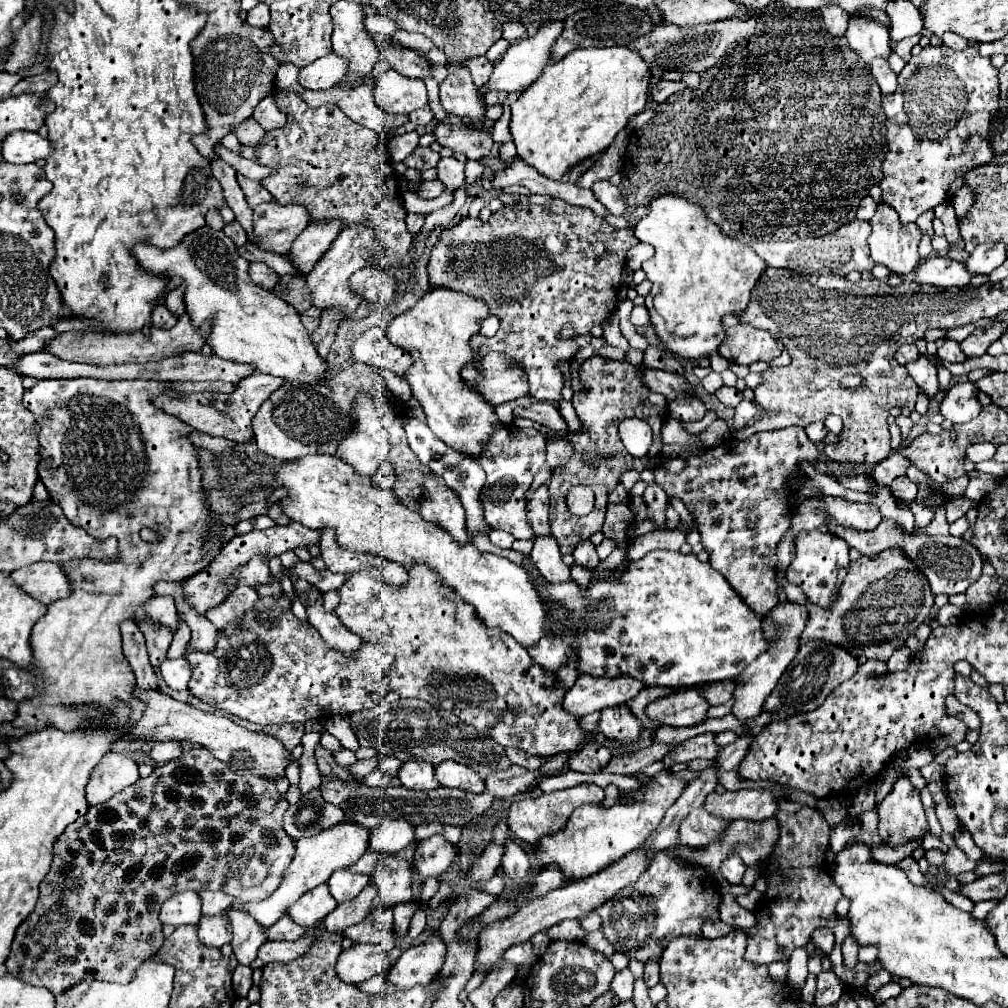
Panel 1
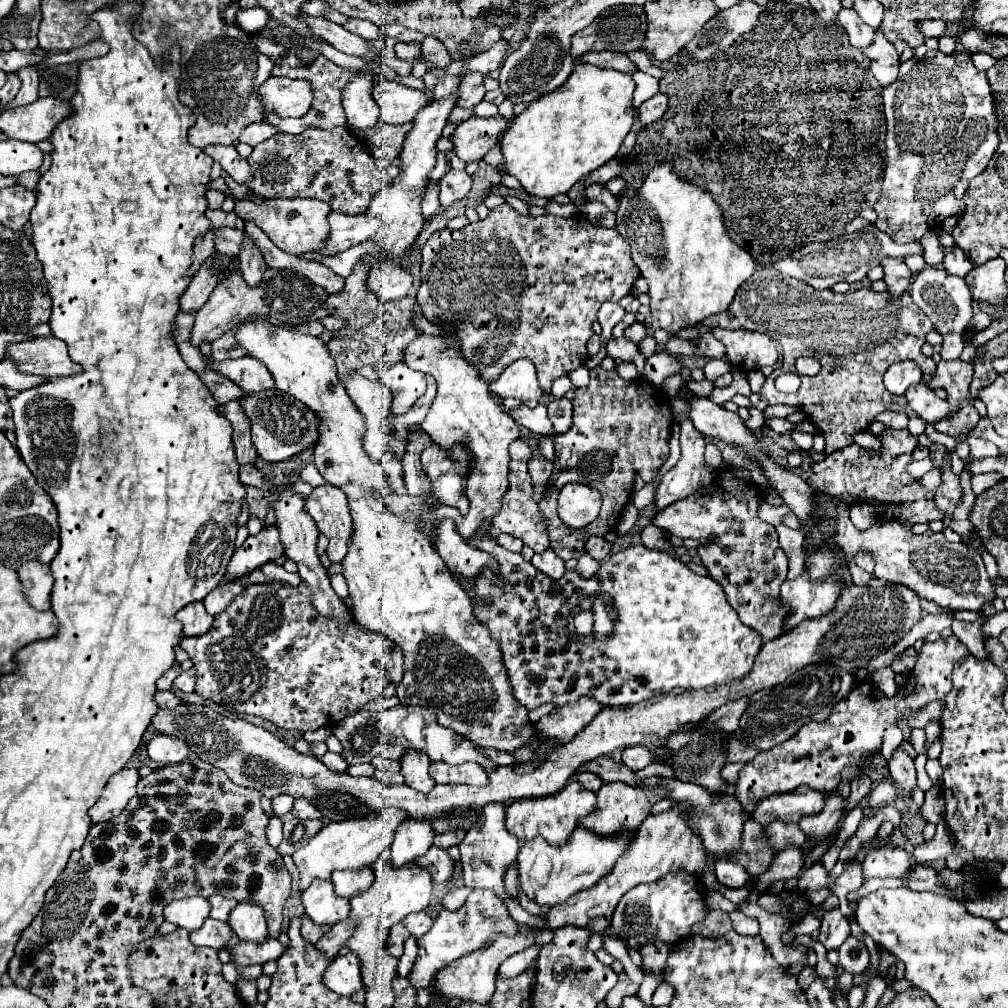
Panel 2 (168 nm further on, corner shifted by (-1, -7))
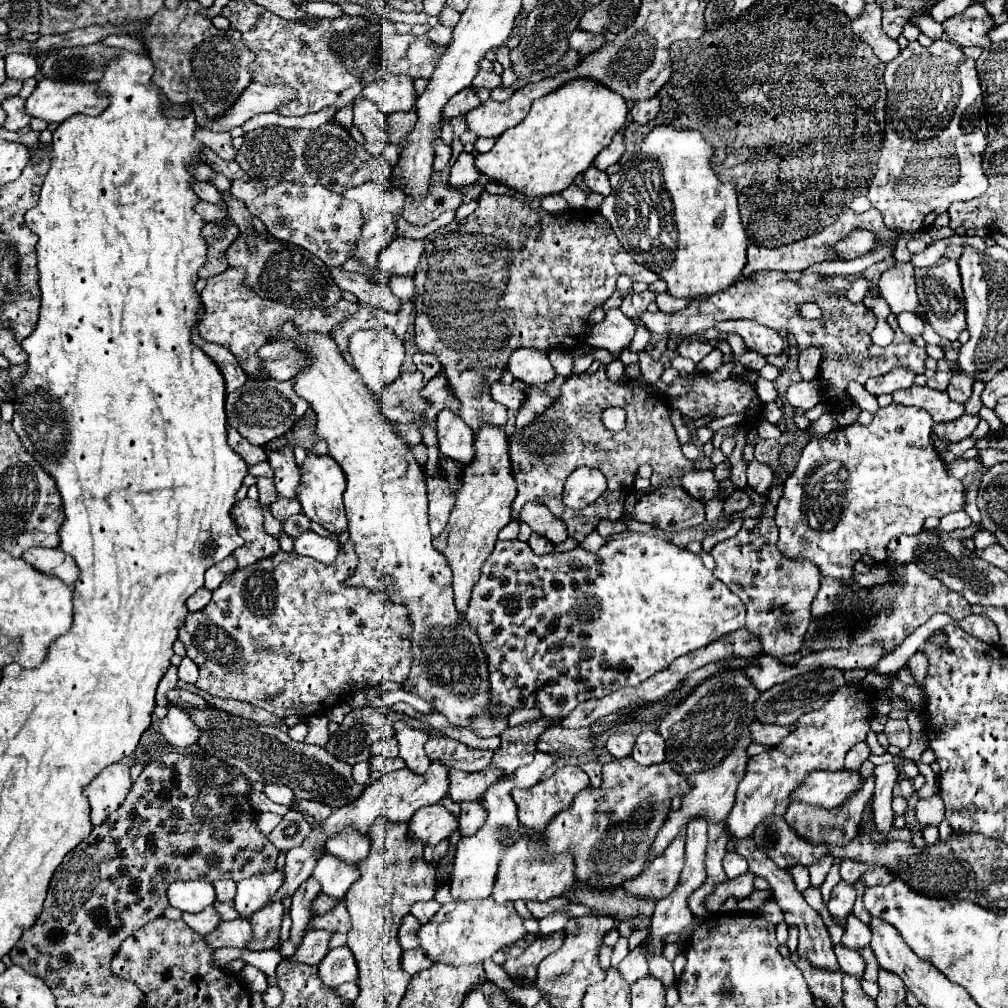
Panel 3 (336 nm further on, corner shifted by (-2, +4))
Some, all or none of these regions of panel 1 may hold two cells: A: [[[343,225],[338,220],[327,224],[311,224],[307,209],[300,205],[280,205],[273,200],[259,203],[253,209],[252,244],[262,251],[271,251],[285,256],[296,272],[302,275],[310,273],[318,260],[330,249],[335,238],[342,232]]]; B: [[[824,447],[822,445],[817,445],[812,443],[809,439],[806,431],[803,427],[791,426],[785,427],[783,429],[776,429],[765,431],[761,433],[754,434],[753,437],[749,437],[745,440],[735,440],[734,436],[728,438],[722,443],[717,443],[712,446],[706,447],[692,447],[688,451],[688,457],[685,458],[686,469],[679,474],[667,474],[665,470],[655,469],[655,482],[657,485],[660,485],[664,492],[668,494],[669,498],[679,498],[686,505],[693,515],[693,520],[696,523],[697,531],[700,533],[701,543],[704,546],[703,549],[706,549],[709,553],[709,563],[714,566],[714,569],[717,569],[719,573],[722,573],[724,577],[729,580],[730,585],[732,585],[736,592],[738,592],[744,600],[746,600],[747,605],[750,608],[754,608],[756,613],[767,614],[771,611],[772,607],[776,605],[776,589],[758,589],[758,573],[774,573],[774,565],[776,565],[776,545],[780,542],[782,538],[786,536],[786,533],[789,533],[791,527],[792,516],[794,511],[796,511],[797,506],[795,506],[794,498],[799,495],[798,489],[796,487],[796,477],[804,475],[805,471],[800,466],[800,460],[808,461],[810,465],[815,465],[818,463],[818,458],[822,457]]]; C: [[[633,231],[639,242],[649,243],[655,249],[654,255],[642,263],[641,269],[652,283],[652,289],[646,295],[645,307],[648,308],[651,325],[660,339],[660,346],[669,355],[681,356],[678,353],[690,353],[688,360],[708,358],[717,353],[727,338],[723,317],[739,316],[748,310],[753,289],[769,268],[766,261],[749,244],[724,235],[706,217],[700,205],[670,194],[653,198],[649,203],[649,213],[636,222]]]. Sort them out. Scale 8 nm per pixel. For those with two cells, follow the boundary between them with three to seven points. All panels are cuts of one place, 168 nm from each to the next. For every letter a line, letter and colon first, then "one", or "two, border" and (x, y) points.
A: two, border (310, 224), (291, 242), (285, 255)
B: one
C: one

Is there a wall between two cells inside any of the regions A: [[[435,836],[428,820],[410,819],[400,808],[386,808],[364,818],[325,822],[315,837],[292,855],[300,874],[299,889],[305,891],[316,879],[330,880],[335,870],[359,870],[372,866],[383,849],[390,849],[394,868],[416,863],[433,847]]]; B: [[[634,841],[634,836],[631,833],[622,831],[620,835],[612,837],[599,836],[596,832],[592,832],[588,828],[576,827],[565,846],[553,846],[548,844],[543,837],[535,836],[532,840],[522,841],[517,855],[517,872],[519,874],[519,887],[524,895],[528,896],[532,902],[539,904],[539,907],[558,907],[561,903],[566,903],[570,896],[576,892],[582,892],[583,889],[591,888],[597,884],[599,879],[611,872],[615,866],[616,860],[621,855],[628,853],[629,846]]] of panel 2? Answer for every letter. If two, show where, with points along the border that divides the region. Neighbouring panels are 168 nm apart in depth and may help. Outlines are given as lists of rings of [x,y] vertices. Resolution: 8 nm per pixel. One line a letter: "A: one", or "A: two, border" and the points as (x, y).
A: two, border (409, 818), (404, 820), (395, 829), (390, 848)
B: one

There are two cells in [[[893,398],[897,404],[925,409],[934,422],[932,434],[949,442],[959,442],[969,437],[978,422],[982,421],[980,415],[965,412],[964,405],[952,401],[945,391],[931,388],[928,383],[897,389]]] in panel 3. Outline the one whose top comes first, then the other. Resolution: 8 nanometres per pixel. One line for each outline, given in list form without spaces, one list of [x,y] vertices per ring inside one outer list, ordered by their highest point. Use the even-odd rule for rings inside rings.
[[[928,383],[897,389],[893,398],[897,404],[925,409],[935,424],[954,421],[965,413],[964,405],[952,401],[945,391],[931,388]]]
[[[965,412],[963,416],[956,418],[954,421],[933,424],[932,434],[947,439],[949,442],[959,442],[965,437],[969,437],[972,431],[981,422],[981,417],[978,414],[970,414]]]

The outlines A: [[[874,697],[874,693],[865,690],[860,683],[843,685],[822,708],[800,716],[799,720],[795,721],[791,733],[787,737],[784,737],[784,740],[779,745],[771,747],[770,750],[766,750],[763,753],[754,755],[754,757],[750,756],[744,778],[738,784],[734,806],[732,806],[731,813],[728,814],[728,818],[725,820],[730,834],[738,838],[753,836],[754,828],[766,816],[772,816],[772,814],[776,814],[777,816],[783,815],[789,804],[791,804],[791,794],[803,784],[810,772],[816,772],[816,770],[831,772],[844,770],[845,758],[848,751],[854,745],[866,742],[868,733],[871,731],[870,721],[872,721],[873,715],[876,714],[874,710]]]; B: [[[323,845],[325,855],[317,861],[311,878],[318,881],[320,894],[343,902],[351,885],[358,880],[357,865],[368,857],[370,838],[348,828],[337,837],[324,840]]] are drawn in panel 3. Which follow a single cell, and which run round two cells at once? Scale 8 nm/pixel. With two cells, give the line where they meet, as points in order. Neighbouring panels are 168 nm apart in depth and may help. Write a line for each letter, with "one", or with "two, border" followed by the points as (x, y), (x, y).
A: one
B: two, border (325, 852), (329, 852), (345, 863), (356, 866)

